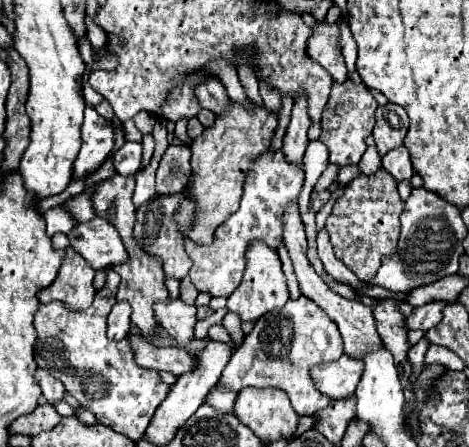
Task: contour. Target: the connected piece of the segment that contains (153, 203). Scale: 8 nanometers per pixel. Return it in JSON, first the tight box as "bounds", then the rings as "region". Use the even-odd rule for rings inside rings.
{"bounds":[134,194,192,280],"region":[[[156,194],[150,202],[142,204],[136,210],[134,240],[144,248],[146,254],[156,256],[156,258],[162,260],[162,268],[164,268],[166,276],[182,280],[184,276],[188,276],[188,272],[192,268],[192,260],[182,250],[182,240],[178,238],[178,228],[174,226],[174,218],[172,218],[174,206],[178,206],[178,198],[182,198],[182,194],[170,194],[170,196]]]}

